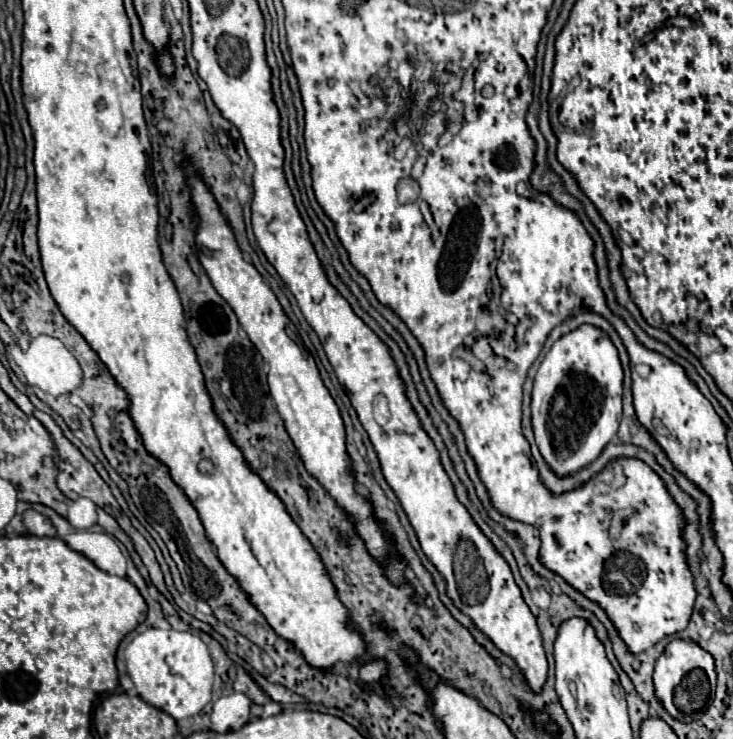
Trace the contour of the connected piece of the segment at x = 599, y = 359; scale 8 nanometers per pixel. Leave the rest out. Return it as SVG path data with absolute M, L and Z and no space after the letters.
M581 326L565 336L561 336L551 350L547 352L545 360L541 362L531 394L531 424L537 448L557 478L565 478L573 472L583 470L589 466L597 456L607 448L611 440L617 436L617 428L621 422L621 386L623 386L623 368L617 356L615 346L595 326Z

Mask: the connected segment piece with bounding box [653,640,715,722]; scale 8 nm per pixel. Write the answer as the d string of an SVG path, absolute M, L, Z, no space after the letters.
M671 640L655 664L655 674L653 674L655 696L661 702L661 706L679 722L689 722L697 718L697 714L685 716L673 706L675 688L691 670L697 668L705 672L709 682L715 680L715 664L711 654L699 648L699 644L691 640Z

